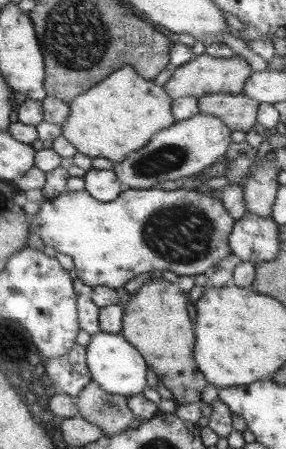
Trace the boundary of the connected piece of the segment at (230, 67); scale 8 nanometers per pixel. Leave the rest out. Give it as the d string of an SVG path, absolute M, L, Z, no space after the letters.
M205 53L193 55L193 60L189 63L174 69L169 80L162 86L168 90L172 100L181 99L183 96L199 98L218 93L239 95L244 91L245 82L252 75L252 68L248 62L237 55L233 59L217 59Z

